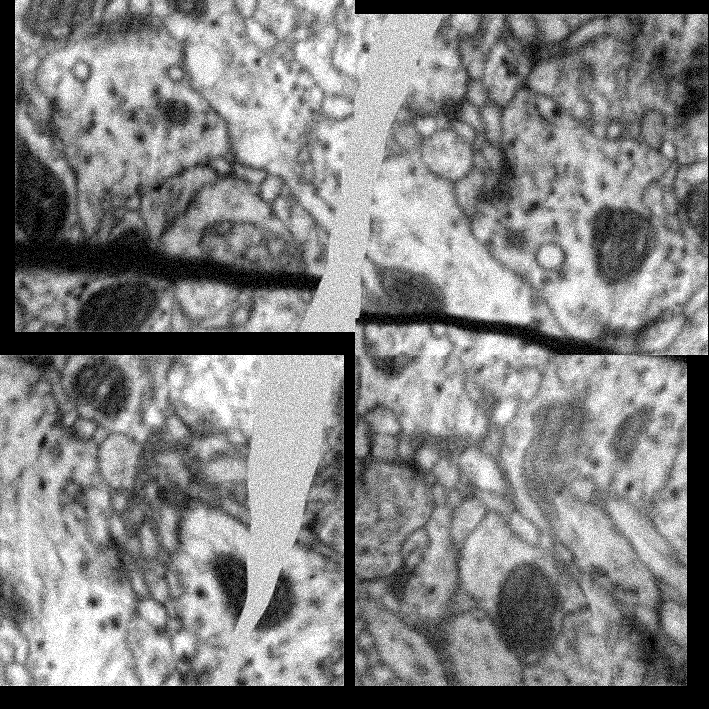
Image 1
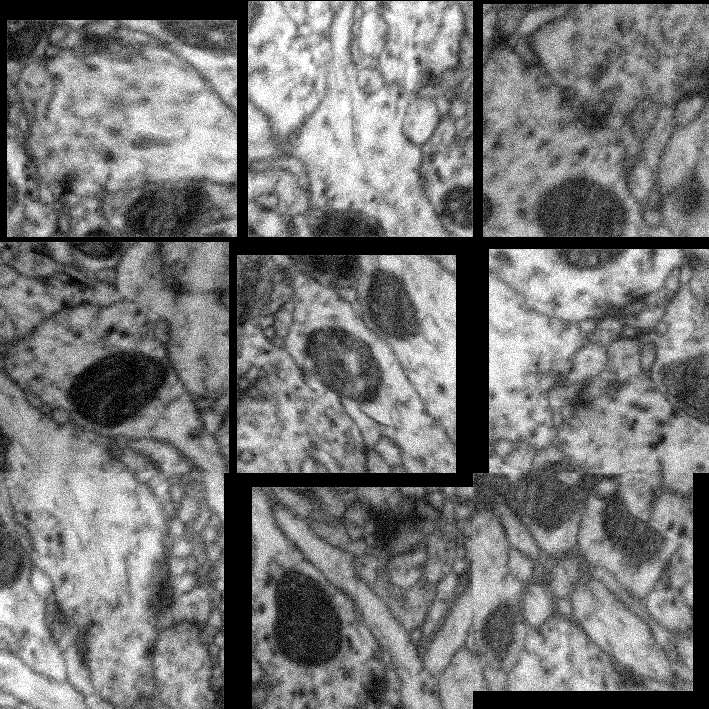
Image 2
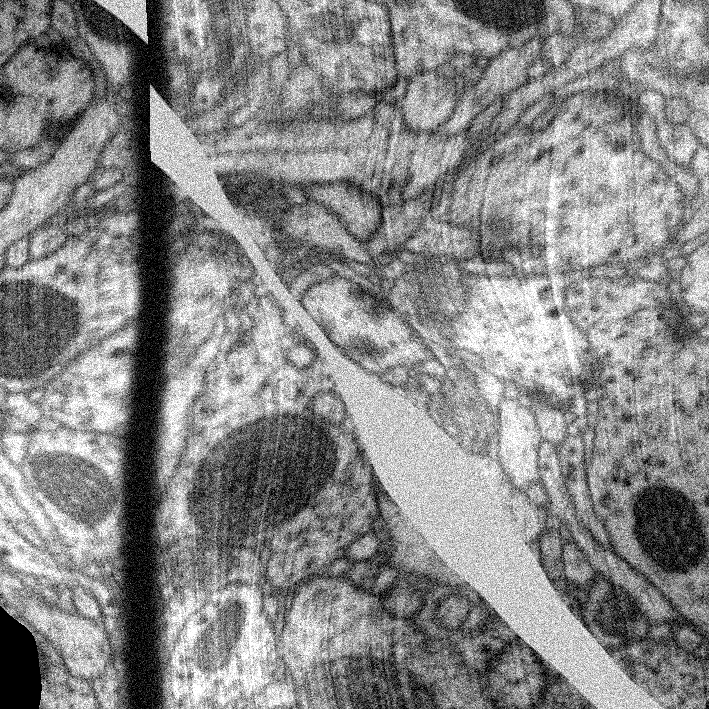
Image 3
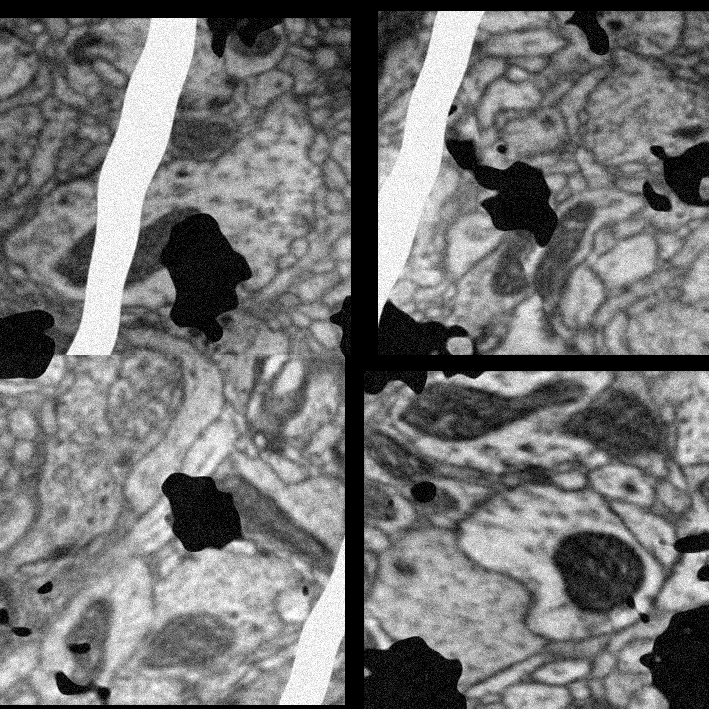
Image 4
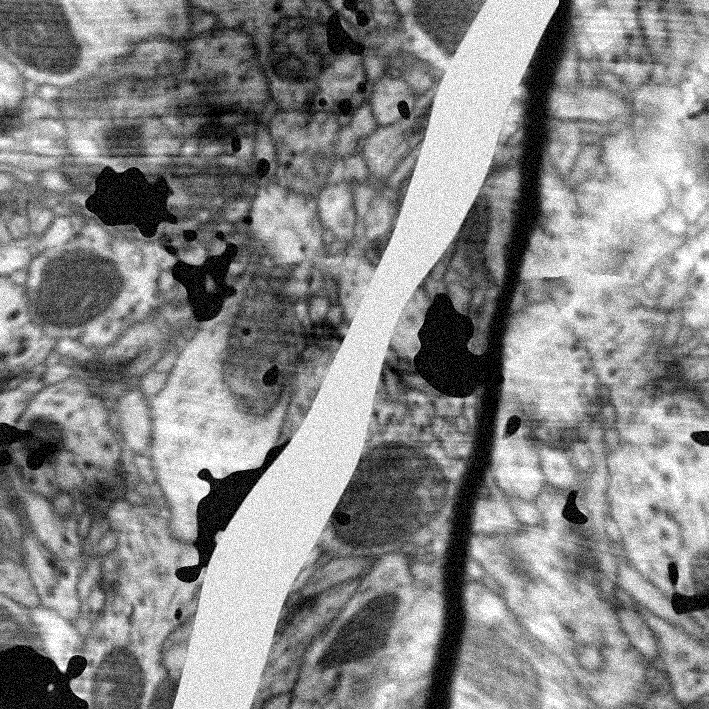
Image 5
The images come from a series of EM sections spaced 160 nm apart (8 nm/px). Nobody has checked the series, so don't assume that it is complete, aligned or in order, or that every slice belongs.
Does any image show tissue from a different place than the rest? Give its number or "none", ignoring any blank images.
4

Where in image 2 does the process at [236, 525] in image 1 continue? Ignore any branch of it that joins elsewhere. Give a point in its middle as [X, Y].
[318, 655]

